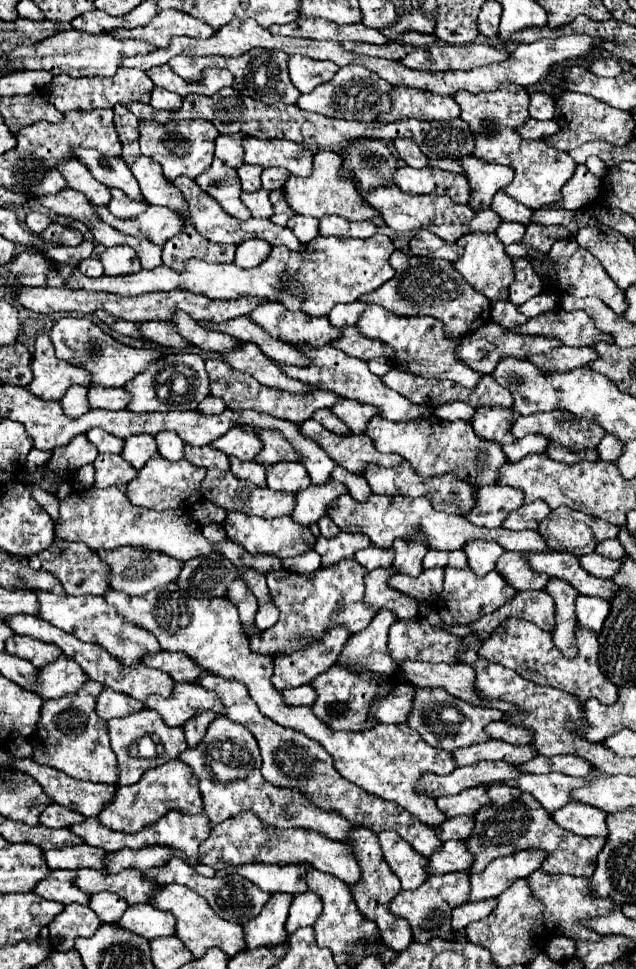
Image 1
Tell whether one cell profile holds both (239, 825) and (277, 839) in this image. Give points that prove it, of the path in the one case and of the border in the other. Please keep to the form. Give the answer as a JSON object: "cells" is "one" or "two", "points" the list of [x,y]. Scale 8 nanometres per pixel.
{"cells":"one","points":[[252,825]]}

